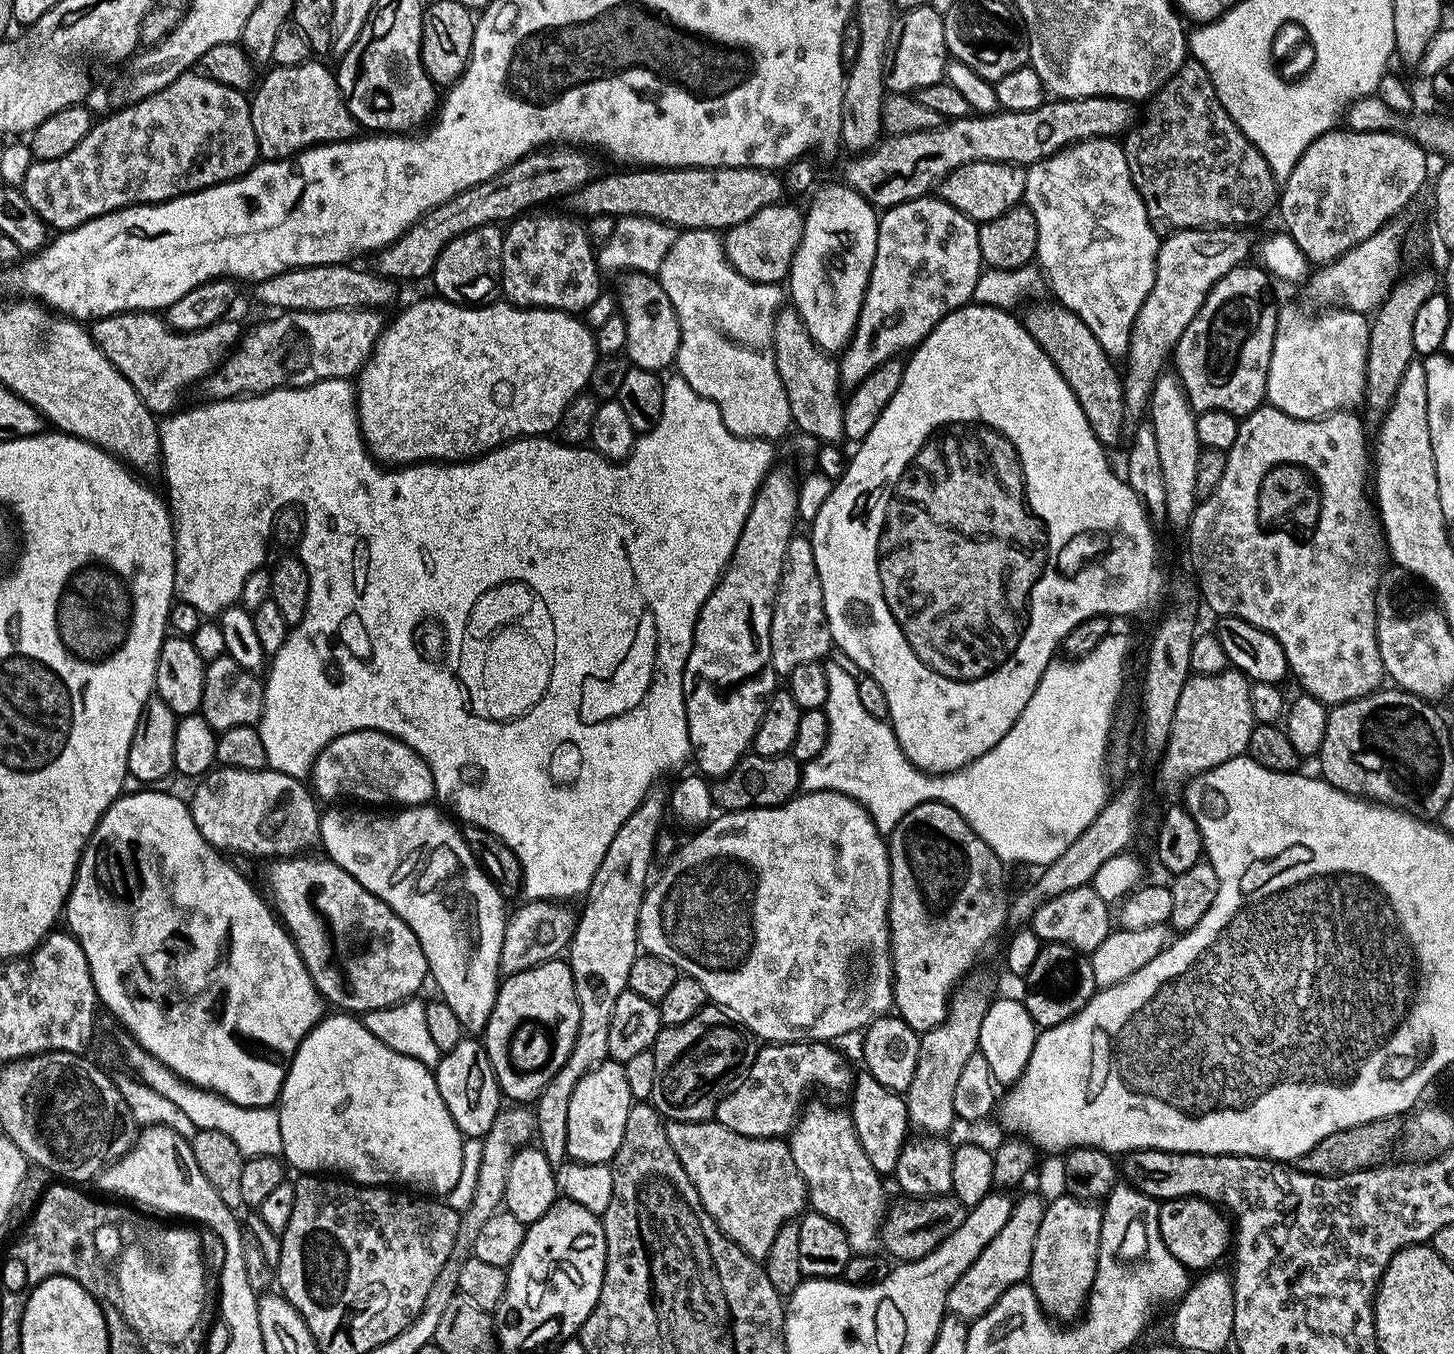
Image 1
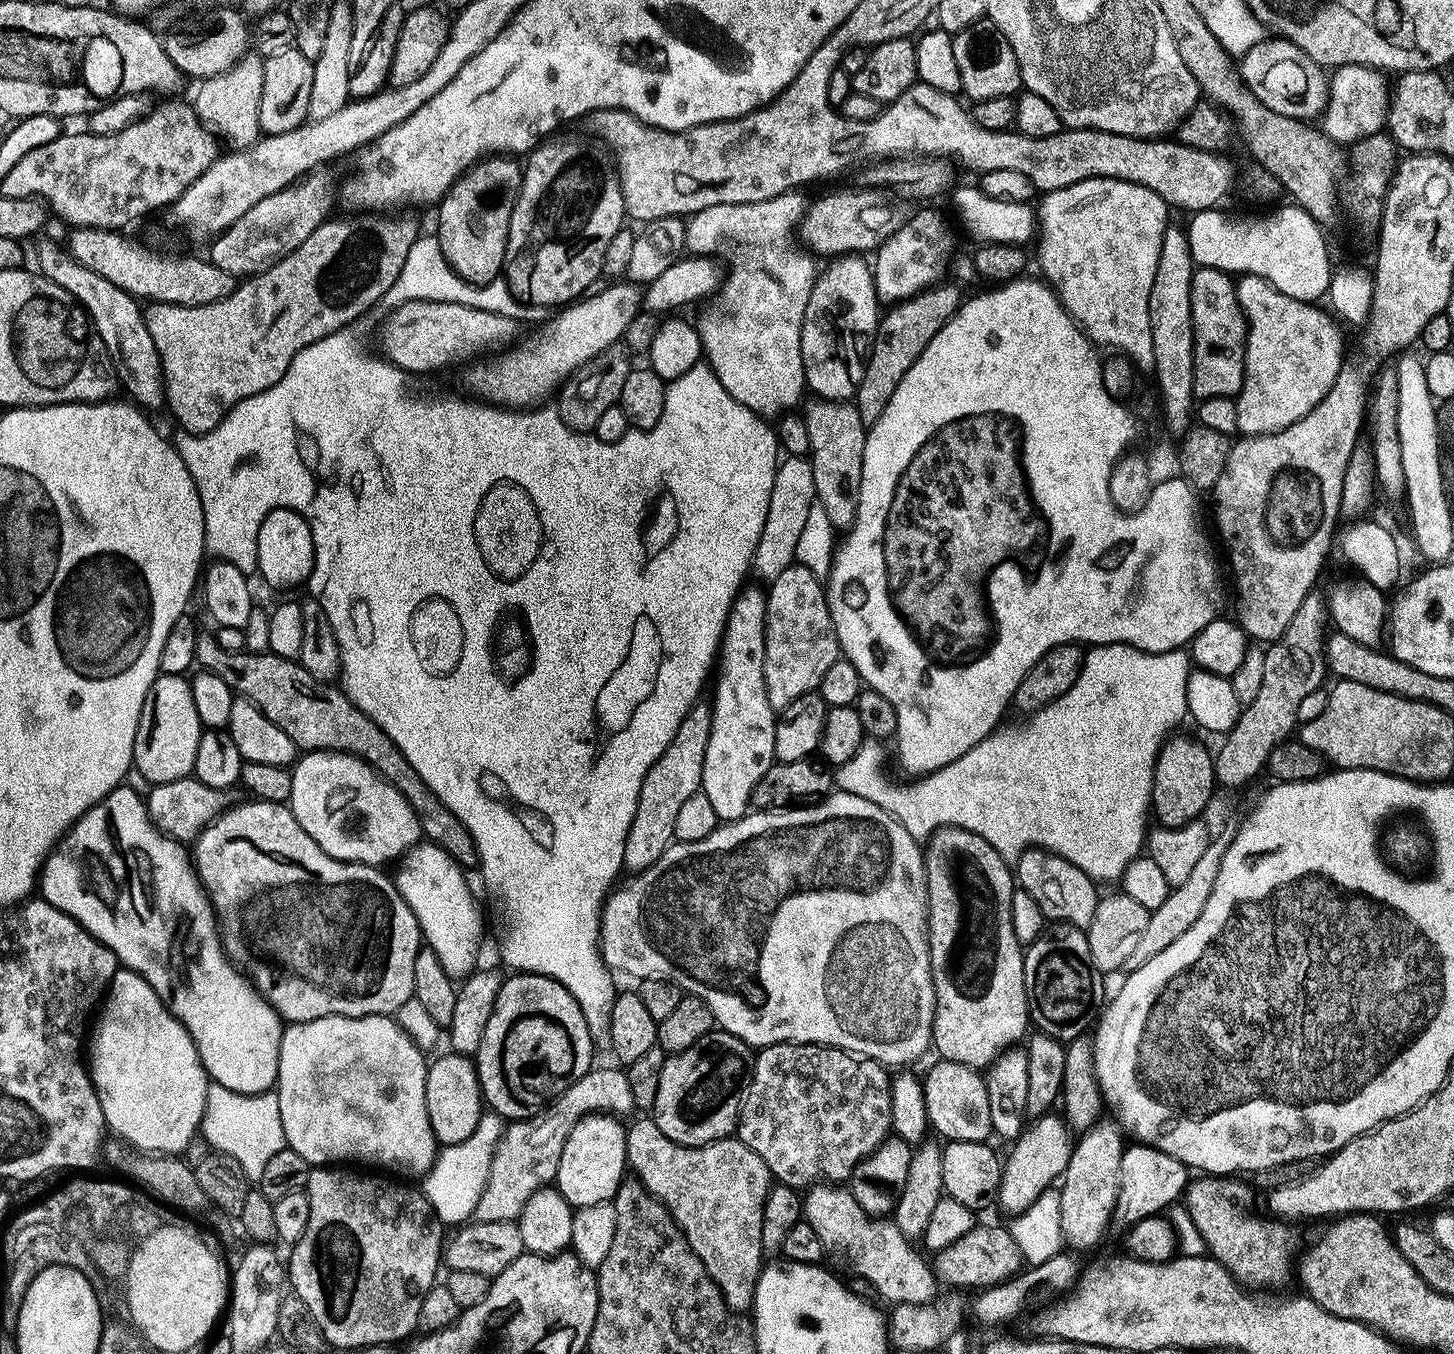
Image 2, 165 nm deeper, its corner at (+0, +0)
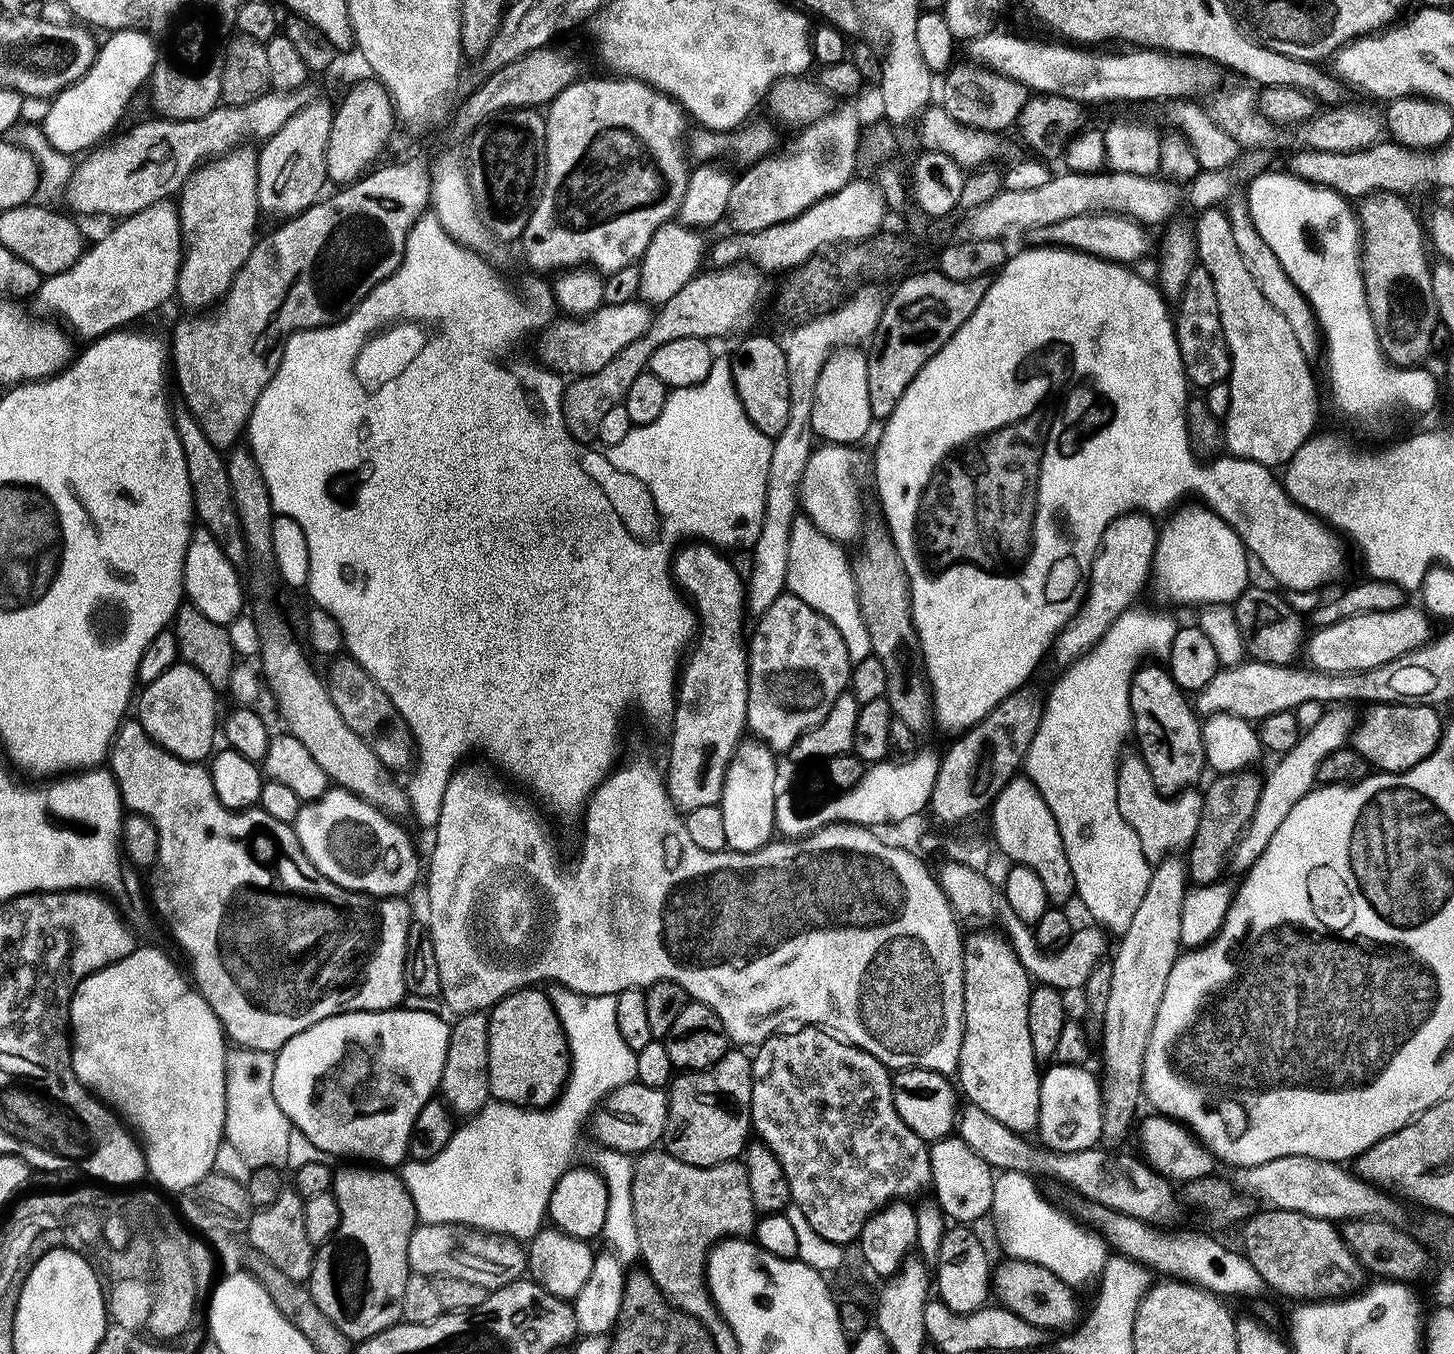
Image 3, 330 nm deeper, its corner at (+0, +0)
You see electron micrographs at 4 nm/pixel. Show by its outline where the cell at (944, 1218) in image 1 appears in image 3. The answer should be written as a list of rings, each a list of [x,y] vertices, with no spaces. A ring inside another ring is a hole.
[[[1015,1258],[1005,1259],[1000,1272],[994,1276],[994,1292],[1000,1295],[999,1303],[1008,1308],[1014,1314],[1026,1318],[1026,1322],[1035,1325],[1036,1328],[1047,1330],[1047,1328],[1060,1328],[1068,1330],[1077,1323],[1080,1308],[1076,1305],[1076,1296],[1073,1285],[1058,1278],[1046,1266],[1038,1266],[1038,1262],[1029,1260],[1018,1260]]]

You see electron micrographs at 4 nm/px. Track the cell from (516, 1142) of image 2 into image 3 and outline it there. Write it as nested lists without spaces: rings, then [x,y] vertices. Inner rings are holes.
[[[621,1082],[600,1101],[590,1117],[590,1132],[605,1149],[639,1154],[655,1149],[665,1139],[668,1126],[668,1093],[639,1082]]]

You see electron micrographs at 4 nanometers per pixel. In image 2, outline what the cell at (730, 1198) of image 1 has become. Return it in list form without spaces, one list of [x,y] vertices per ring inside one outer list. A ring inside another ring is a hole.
[[[650,1118],[635,1120],[626,1128],[627,1167],[636,1171],[633,1172],[635,1179],[655,1200],[667,1206],[676,1225],[684,1231],[694,1254],[698,1254],[702,1266],[706,1266],[710,1278],[719,1286],[729,1310],[737,1314],[747,1313],[756,1297],[756,1283],[766,1264],[762,1246],[762,1210],[774,1183],[772,1171],[739,1138],[715,1140],[712,1144],[703,1144],[701,1148],[687,1148],[678,1142],[670,1142],[670,1138],[666,1138],[666,1134],[662,1134]]]

